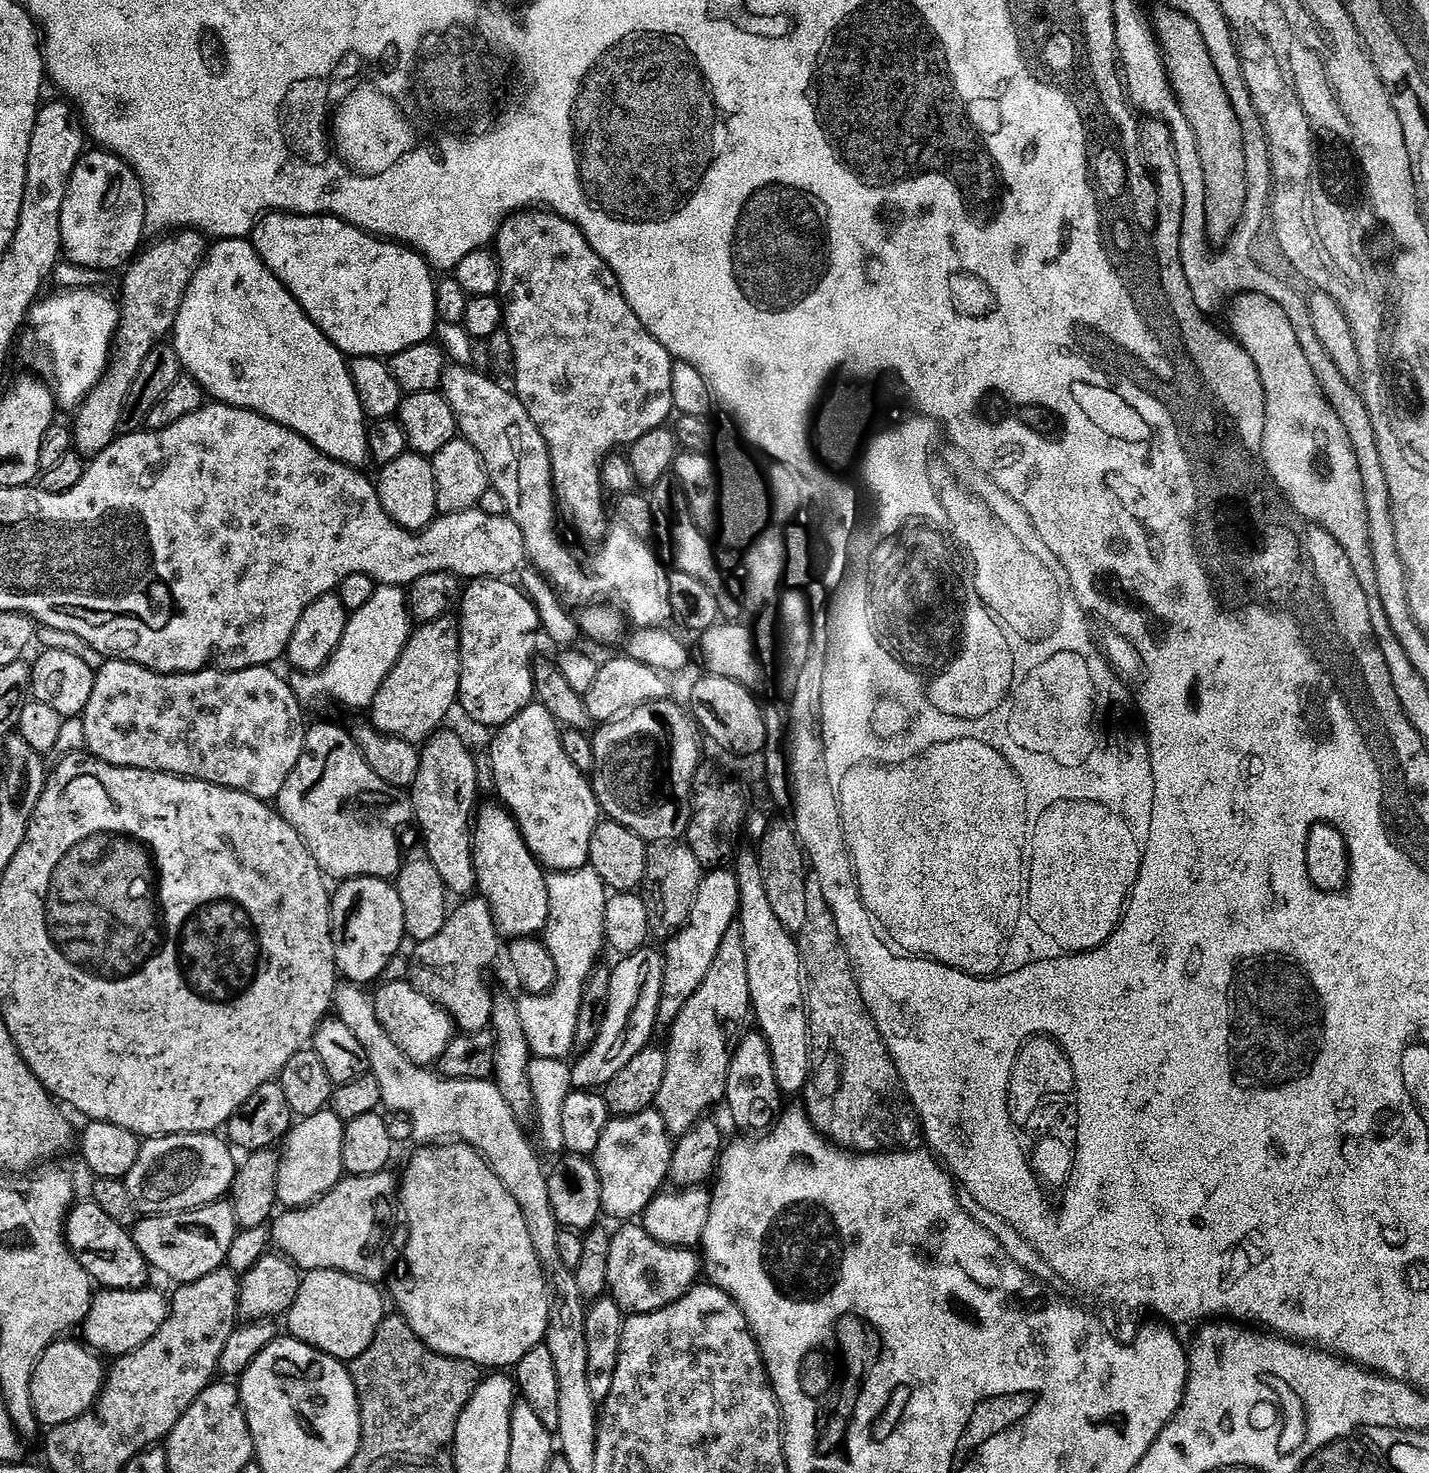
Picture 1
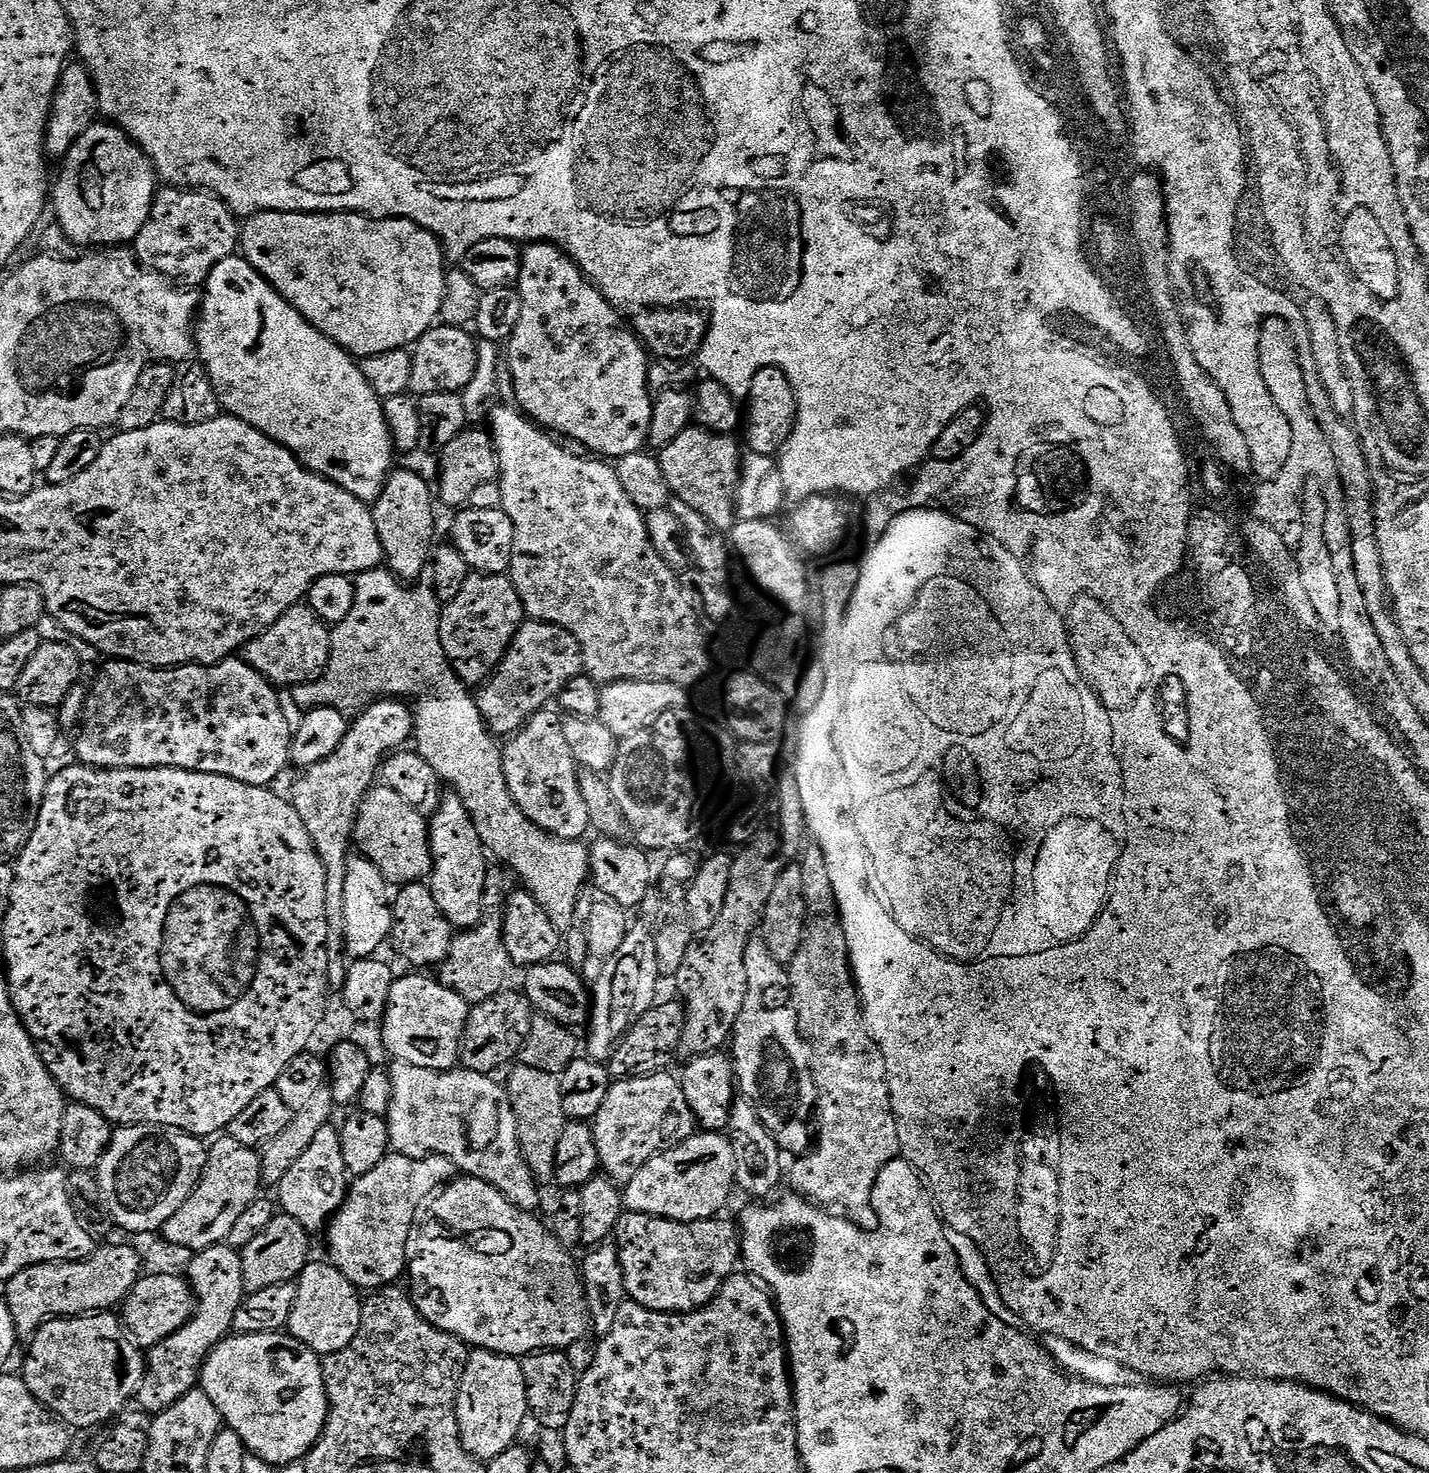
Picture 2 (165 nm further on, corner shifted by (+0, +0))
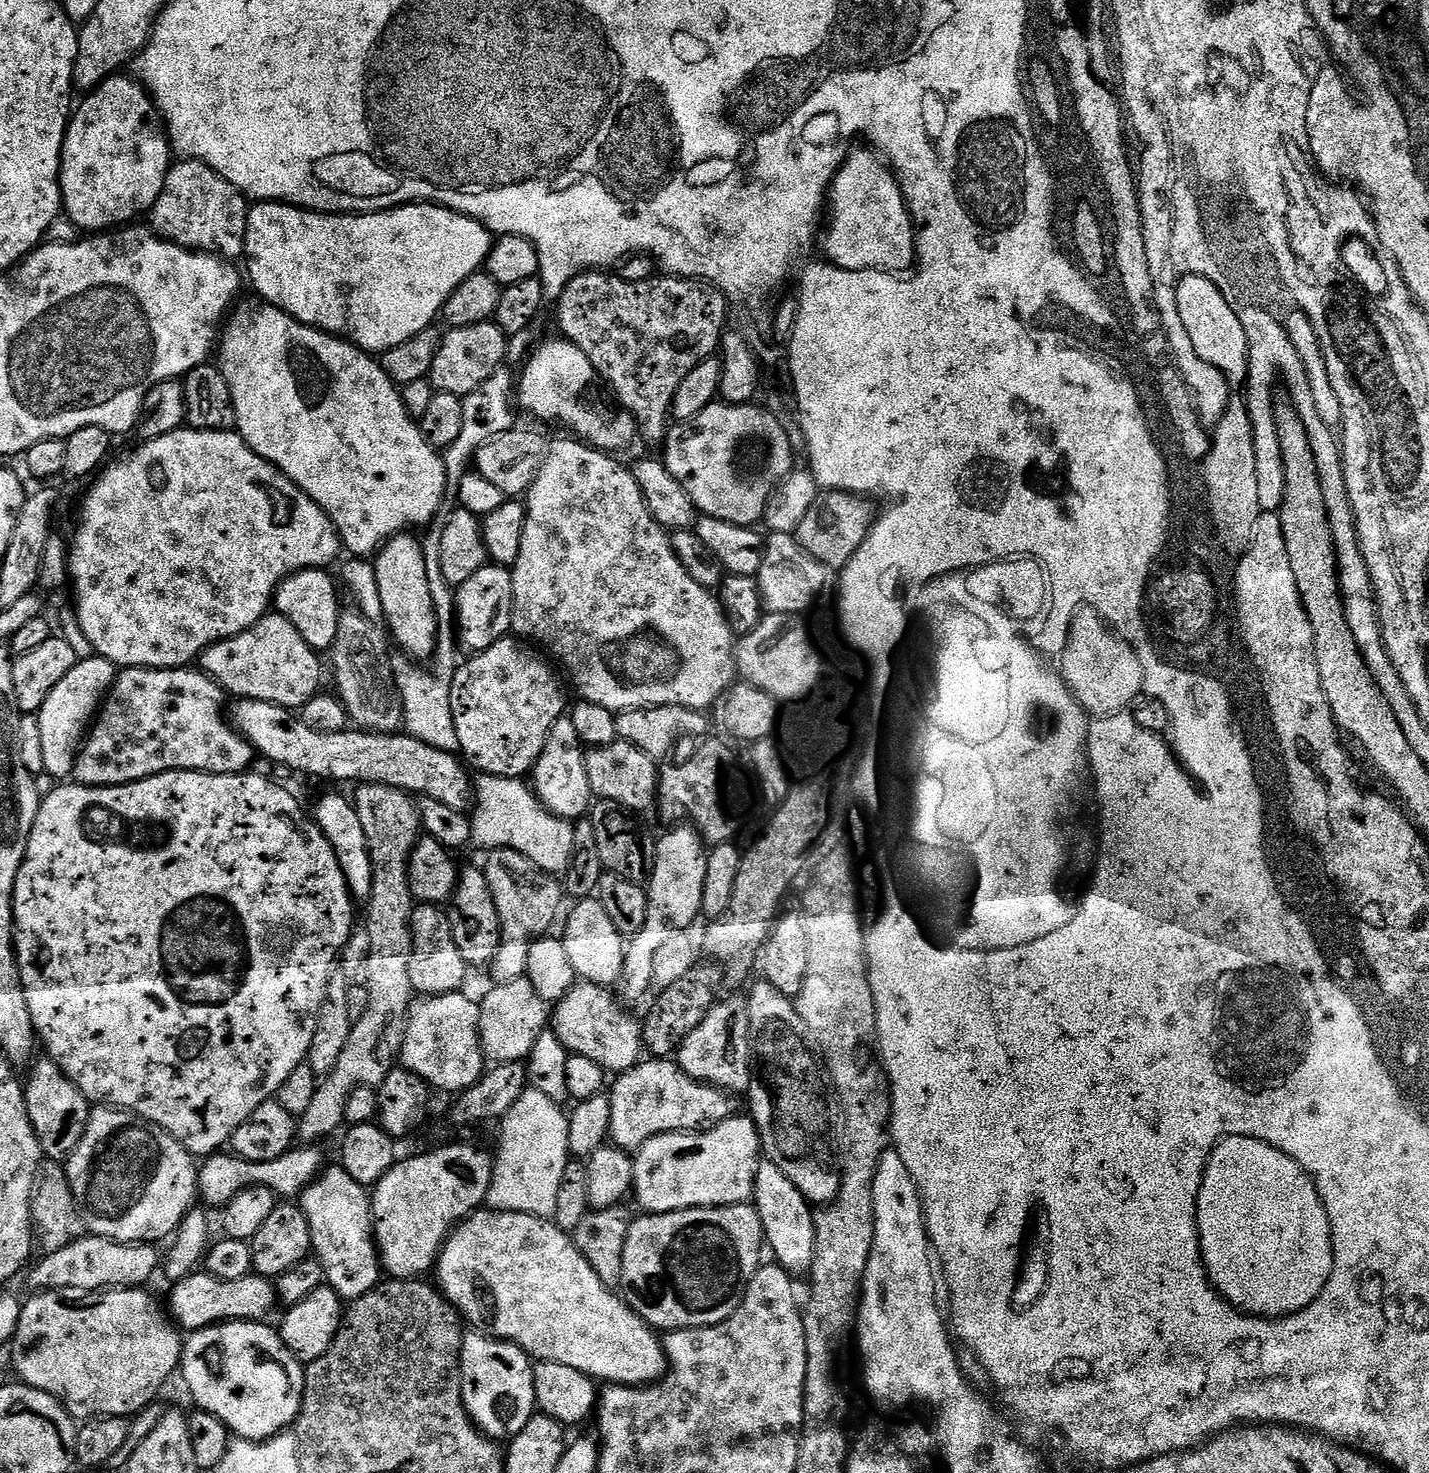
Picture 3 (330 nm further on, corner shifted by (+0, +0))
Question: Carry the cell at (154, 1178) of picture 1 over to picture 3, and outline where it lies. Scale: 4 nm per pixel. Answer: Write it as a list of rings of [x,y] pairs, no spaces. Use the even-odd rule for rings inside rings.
[[[96,1106],[89,1111],[82,1142],[68,1155],[66,1171],[85,1229],[93,1236],[104,1236],[120,1244],[167,1241],[198,1200],[200,1174],[194,1157],[166,1130],[111,1106]]]

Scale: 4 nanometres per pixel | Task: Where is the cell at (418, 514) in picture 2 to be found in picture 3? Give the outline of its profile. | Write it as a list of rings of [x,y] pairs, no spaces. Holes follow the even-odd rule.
[[[416,534],[392,536],[374,556],[383,623],[390,633],[391,643],[395,647],[397,644],[403,655],[416,662],[428,662],[424,660],[435,654],[436,631],[440,628],[436,621],[438,611],[431,597],[430,582],[427,581],[426,564],[421,537]]]

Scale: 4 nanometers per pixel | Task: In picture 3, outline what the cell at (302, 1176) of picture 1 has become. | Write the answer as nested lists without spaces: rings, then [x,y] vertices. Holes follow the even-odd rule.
[[[328,1166],[310,1187],[300,1193],[298,1203],[306,1214],[306,1222],[310,1222],[312,1252],[322,1266],[327,1287],[333,1288],[341,1300],[351,1302],[362,1298],[371,1288],[381,1283],[382,1265],[380,1254],[376,1250],[376,1237],[372,1231],[372,1198],[365,1185],[354,1182],[354,1178],[350,1178],[344,1168]]]

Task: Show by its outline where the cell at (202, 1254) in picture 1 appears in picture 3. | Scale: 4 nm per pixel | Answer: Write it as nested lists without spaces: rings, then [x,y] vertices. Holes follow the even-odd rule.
[[[296,1146],[292,1151],[270,1162],[250,1162],[235,1154],[209,1156],[199,1165],[200,1186],[198,1196],[209,1209],[223,1209],[238,1193],[247,1188],[269,1188],[280,1198],[296,1198],[310,1187],[325,1167],[326,1161],[316,1146]]]

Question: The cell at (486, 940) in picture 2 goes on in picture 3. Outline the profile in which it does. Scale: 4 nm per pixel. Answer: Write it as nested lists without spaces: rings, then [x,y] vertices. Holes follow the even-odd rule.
[[[494,848],[482,861],[486,882],[490,882],[490,894],[494,894],[494,906],[498,906],[500,919],[500,945],[490,965],[493,981],[505,984],[511,980],[523,980],[526,976],[526,958],[530,958],[530,946],[535,940],[553,931],[552,923],[560,912],[562,884],[553,873],[542,870],[518,854],[518,850]]]

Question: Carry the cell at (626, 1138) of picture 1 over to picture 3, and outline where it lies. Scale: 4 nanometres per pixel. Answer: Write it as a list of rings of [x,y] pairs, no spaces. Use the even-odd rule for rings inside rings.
[[[648,1058],[636,1065],[629,1072],[619,1073],[615,1077],[616,1085],[613,1086],[608,1101],[610,1102],[610,1130],[608,1135],[611,1143],[617,1148],[632,1154],[650,1138],[661,1136],[667,1132],[699,1132],[706,1128],[716,1128],[723,1120],[733,1115],[733,1097],[729,1093],[714,1088],[710,1084],[702,1084],[699,1080],[690,1078],[672,1058]]]

